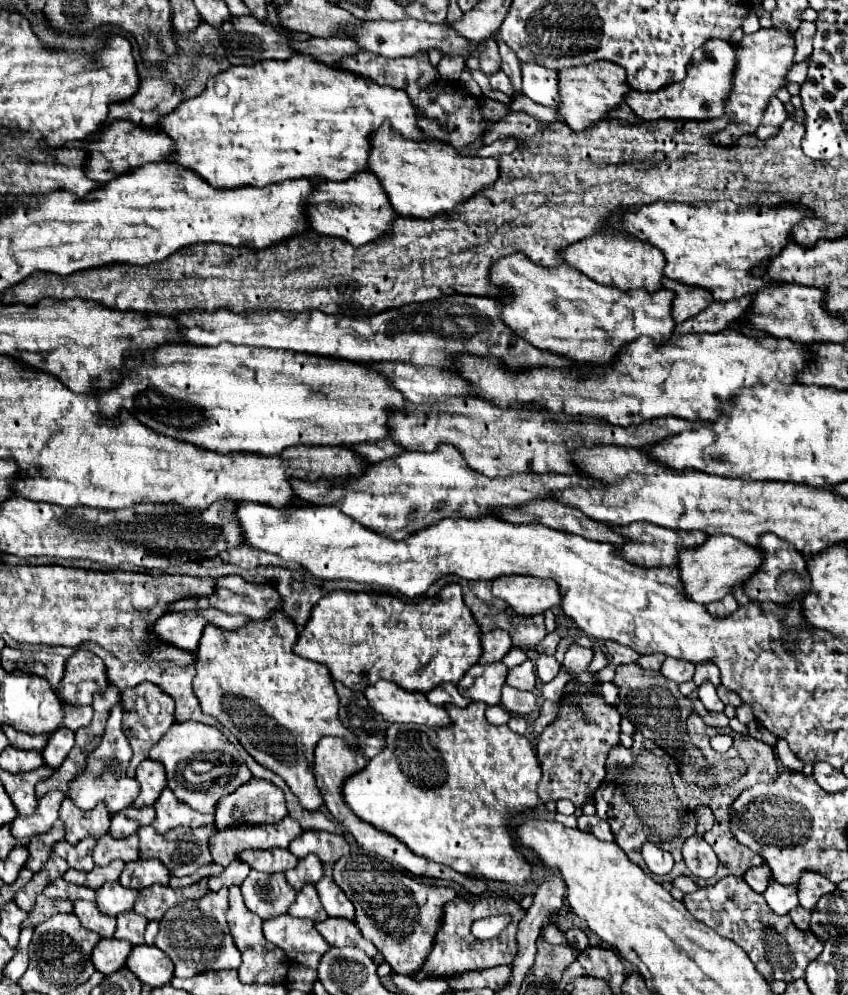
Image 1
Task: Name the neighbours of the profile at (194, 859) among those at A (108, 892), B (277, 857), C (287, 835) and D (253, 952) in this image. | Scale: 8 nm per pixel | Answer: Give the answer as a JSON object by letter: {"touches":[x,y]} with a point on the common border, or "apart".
{"A":"apart","B":"apart","C":{"touches":[208,845]},"D":"apart"}

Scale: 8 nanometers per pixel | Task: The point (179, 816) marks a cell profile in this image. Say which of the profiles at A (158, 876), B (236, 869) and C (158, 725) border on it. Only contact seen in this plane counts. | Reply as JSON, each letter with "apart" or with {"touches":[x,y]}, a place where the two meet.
{"A":"apart","B":"apart","C":"apart"}

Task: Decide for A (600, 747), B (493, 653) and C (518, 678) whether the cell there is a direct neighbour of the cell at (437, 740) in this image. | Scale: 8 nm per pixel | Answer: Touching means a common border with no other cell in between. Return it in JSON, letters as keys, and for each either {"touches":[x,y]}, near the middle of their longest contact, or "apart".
{"A":{"touches":[541,772]},"B":"apart","C":"apart"}

